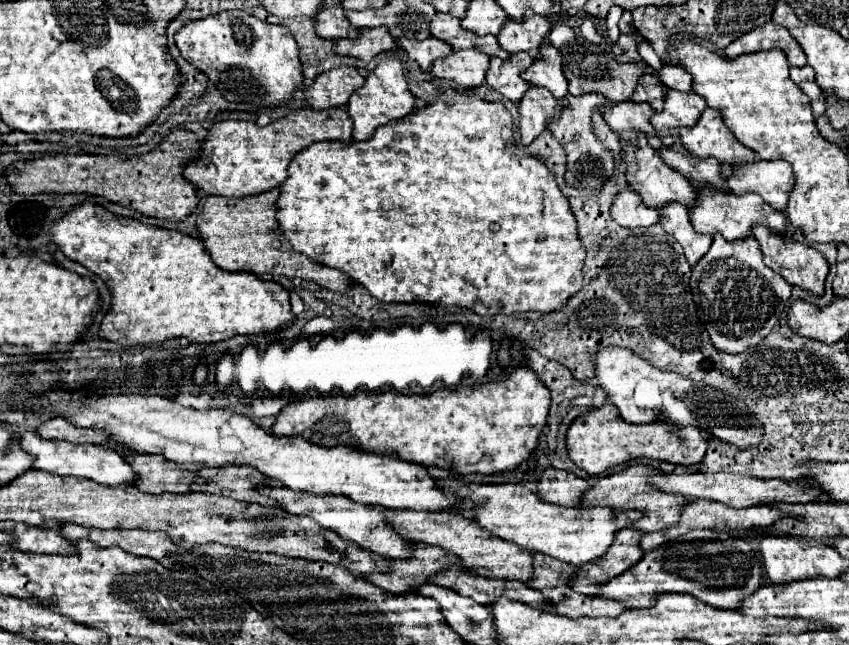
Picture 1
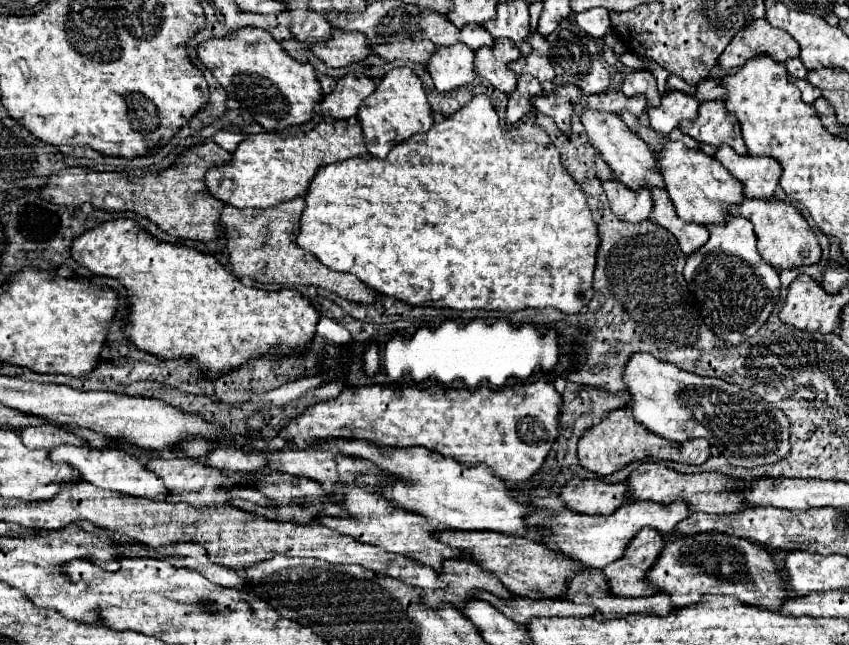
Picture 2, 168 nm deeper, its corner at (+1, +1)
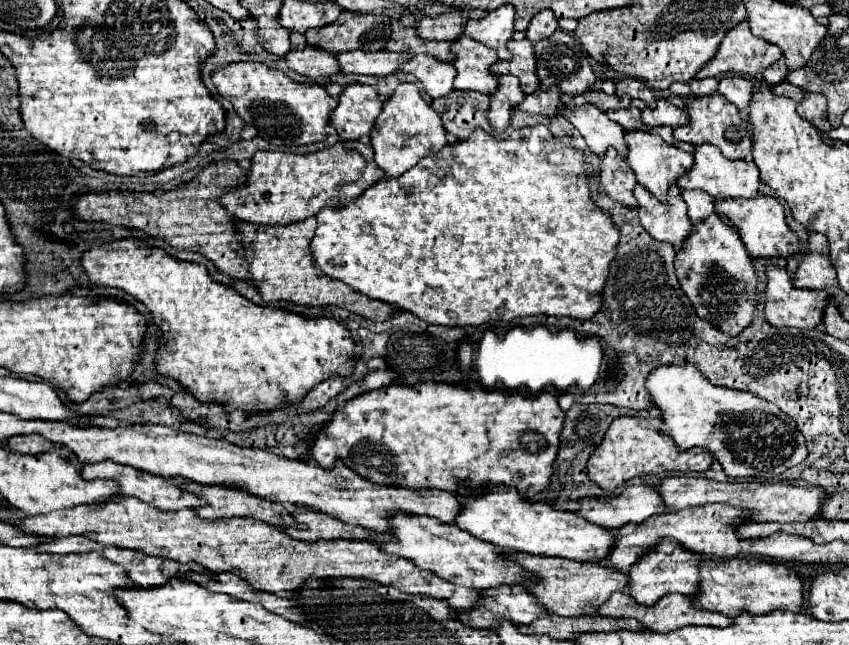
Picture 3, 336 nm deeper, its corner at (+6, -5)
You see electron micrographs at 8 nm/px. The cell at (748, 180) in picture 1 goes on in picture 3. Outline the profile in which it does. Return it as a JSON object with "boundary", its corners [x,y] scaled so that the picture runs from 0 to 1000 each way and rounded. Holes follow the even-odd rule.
{"boundary":[[[828,222],[828,225],[819,225],[816,234],[816,259],[804,268],[797,278],[797,290],[800,293],[826,293],[830,299],[835,299],[840,309],[856,309],[856,305],[889,305],[894,296],[894,262],[887,250],[861,250],[856,243],[849,240],[849,234],[842,225]]]}

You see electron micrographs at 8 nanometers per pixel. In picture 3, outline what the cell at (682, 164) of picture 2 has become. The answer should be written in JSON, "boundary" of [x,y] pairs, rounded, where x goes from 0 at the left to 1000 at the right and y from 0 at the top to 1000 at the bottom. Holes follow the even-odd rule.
{"boundary":[[[755,200],[739,203],[739,206],[736,206],[736,219],[739,219],[739,231],[741,231],[736,250],[739,250],[739,256],[743,259],[743,265],[748,268],[750,281],[753,281],[760,293],[764,293],[774,309],[783,312],[788,287],[795,284],[802,268],[812,265],[812,259],[814,259],[814,253],[816,253],[816,240],[809,237],[809,234],[804,234],[804,231],[800,231],[800,228],[795,228],[795,225],[783,222],[776,209],[767,209],[767,206],[755,203]]]}

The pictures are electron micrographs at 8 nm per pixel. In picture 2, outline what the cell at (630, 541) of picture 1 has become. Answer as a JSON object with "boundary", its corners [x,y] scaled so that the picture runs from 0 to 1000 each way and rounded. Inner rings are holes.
{"boundary":[[[759,817],[751,829],[740,842],[735,860],[711,879],[711,891],[716,898],[718,919],[723,926],[763,926],[770,922],[773,913],[761,907],[761,885],[768,879],[775,854],[782,848],[782,833]]]}

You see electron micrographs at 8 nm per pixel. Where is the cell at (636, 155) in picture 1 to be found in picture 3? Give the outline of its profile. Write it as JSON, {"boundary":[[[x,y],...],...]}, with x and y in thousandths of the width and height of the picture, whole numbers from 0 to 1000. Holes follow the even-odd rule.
{"boundary":[[[684,163],[684,166],[668,172],[668,184],[689,212],[694,231],[703,240],[710,240],[715,228],[724,228],[731,243],[736,243],[736,200],[720,188],[708,169],[701,163]]]}

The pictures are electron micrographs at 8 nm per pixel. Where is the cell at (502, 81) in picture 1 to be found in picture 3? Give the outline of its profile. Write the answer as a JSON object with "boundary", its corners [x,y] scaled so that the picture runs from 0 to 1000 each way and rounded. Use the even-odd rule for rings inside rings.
{"boundary":[[[543,54],[534,64],[531,82],[538,107],[536,138],[564,141],[574,147],[585,138],[585,119],[576,110],[576,104],[585,98],[588,88],[581,85],[578,76],[571,76],[571,70],[562,70],[562,64]]]}

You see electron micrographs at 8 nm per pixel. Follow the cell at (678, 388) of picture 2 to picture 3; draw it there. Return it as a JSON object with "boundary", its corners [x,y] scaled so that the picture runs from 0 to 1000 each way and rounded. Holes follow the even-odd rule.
{"boundary":[[[816,566],[769,572],[762,603],[781,640],[779,671],[786,671],[800,696],[830,693],[837,699],[856,740],[913,743],[951,709],[948,678],[913,625],[880,606],[842,600]]]}

